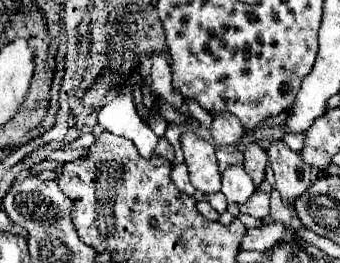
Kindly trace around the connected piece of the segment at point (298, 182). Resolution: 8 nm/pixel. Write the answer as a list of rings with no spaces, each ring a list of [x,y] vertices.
[[[273,143],[267,155],[275,171],[275,189],[279,191],[283,203],[293,205],[295,199],[311,185],[311,169],[305,167],[297,151],[291,151],[285,143]]]

